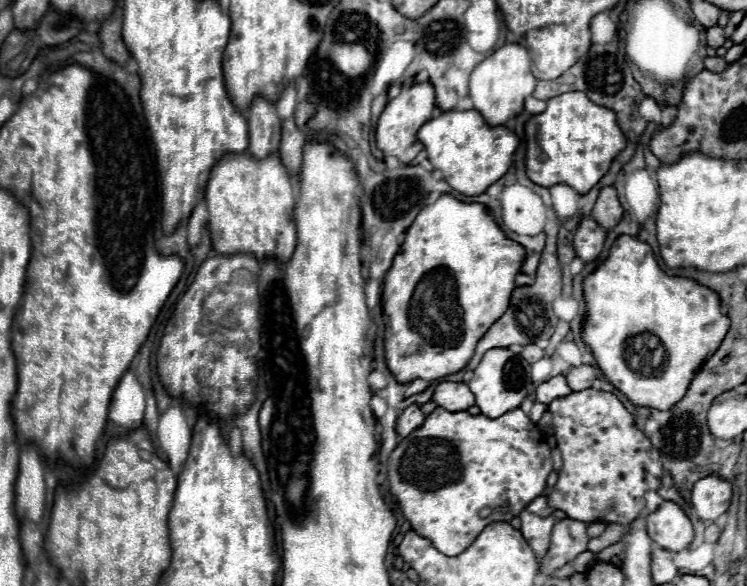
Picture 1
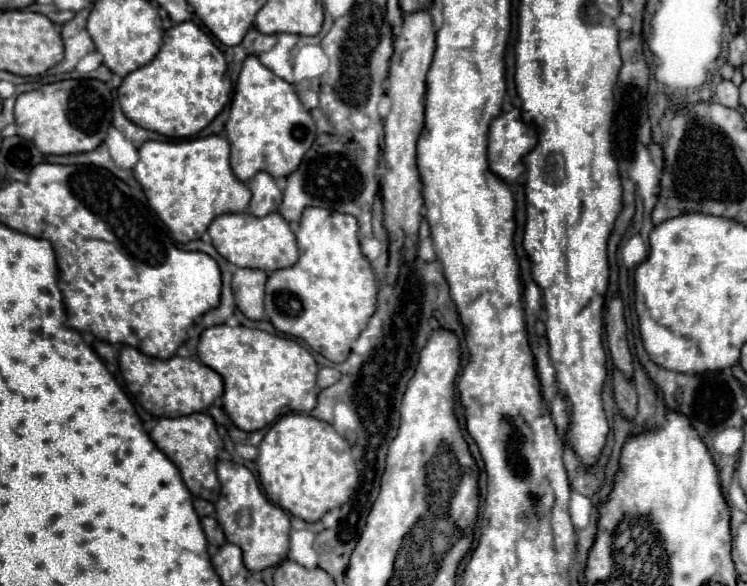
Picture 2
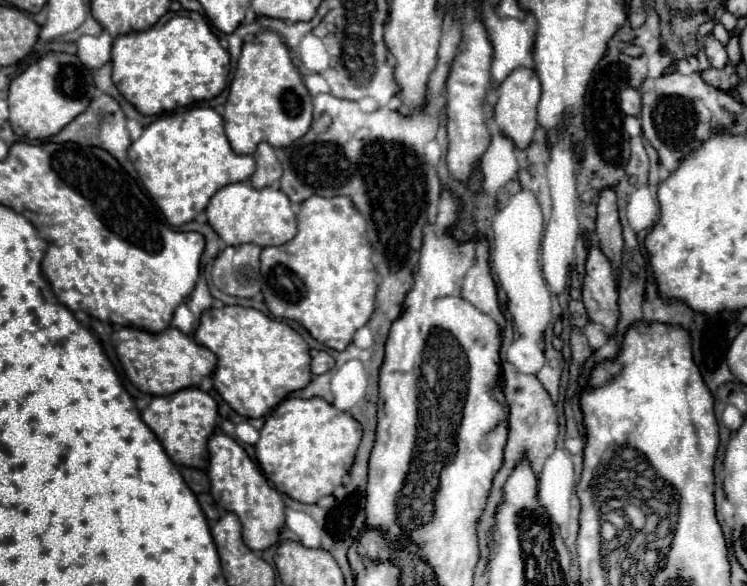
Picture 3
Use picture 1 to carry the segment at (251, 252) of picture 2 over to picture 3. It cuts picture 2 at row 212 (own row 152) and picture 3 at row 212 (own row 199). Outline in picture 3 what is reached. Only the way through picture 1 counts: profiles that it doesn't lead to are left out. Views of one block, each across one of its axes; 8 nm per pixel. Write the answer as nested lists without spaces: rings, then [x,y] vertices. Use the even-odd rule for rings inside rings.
[[[248,182],[228,184],[222,190],[218,190],[206,208],[206,218],[214,232],[228,246],[240,244],[256,244],[260,248],[282,246],[296,236],[296,216],[292,212],[288,196],[274,188],[256,190]]]

